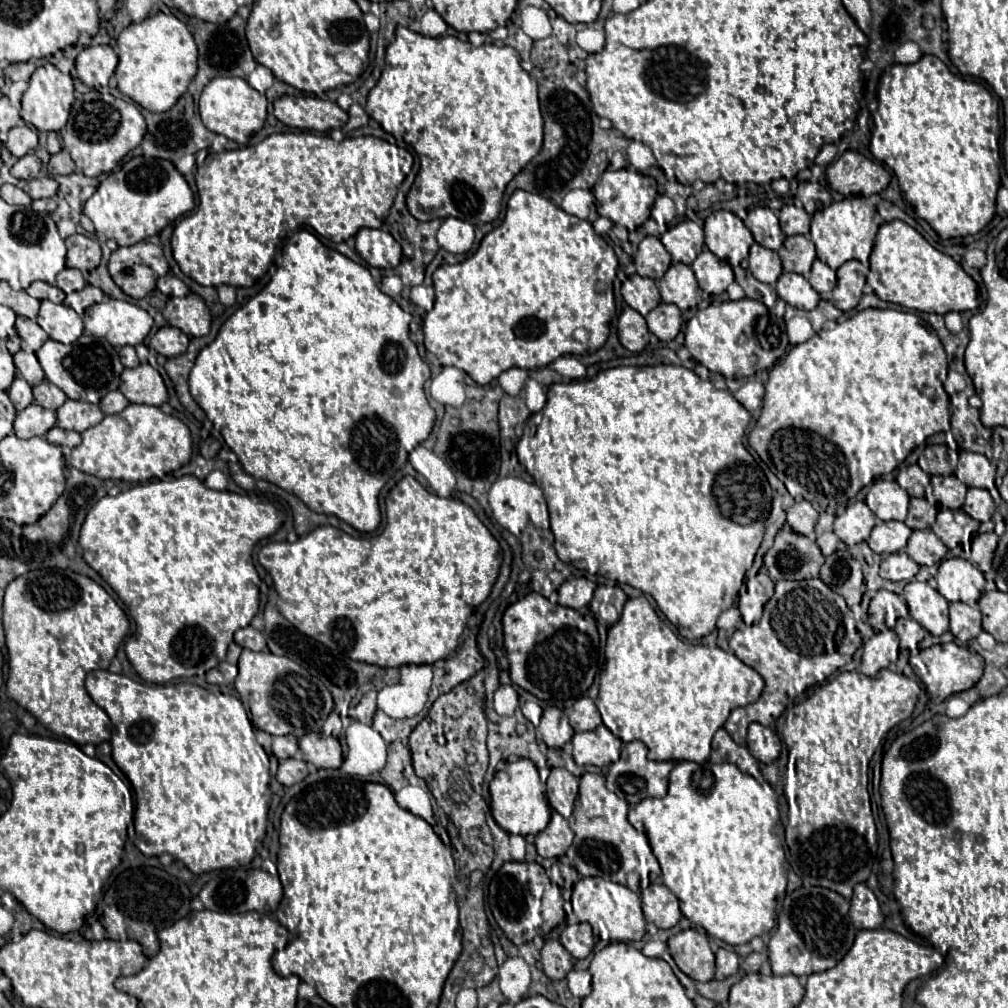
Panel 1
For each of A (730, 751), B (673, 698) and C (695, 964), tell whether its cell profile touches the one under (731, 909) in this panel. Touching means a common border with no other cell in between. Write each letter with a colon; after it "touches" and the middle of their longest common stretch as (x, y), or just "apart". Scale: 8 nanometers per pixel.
A: touches (734, 764)
B: touches (695, 761)
C: touches (704, 930)

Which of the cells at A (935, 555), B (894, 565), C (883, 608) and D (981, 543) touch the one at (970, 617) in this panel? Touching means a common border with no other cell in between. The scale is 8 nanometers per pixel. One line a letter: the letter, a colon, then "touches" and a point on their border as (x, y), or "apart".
A: apart
B: apart
C: apart
D: apart

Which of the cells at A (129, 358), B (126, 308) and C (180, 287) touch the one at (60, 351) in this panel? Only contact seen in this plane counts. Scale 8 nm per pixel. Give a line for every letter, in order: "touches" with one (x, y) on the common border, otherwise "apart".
A: touches (119, 357)
B: touches (101, 338)
C: apart

